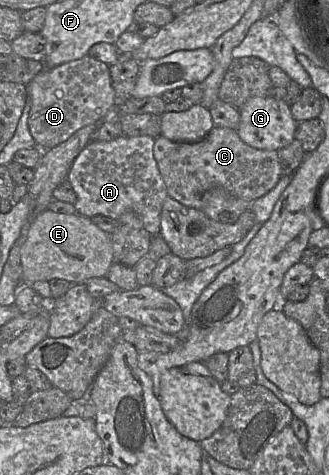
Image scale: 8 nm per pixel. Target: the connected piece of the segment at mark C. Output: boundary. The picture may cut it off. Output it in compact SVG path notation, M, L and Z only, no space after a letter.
M214 126L210 133L198 142L175 142L160 135L155 140L153 153L168 196L183 205L201 210L201 197L212 188L222 188L232 195L230 206L223 209L220 214L220 220L224 223L236 222L242 214L240 210L247 205L247 201L253 202L268 193L282 177L278 151L256 149L246 144L236 130L225 127Z

